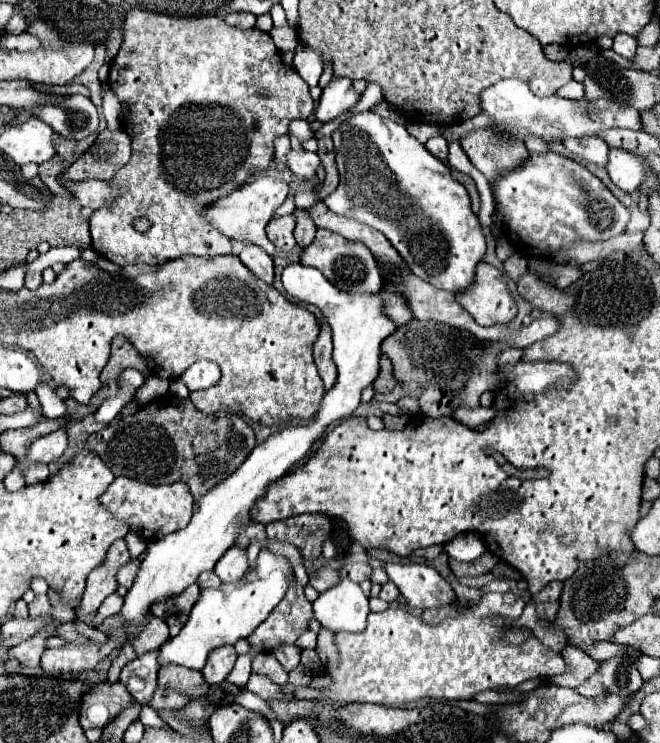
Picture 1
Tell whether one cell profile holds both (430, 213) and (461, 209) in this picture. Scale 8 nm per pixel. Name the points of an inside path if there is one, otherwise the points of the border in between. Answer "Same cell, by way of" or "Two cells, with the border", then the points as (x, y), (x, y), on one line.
Same cell, by way of (446, 218)

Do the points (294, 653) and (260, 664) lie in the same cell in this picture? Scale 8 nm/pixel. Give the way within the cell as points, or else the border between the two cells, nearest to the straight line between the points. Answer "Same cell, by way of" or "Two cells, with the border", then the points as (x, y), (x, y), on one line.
Two cells, with the border (271, 651), (271, 654), (277, 658), (281, 666), (289, 673)

